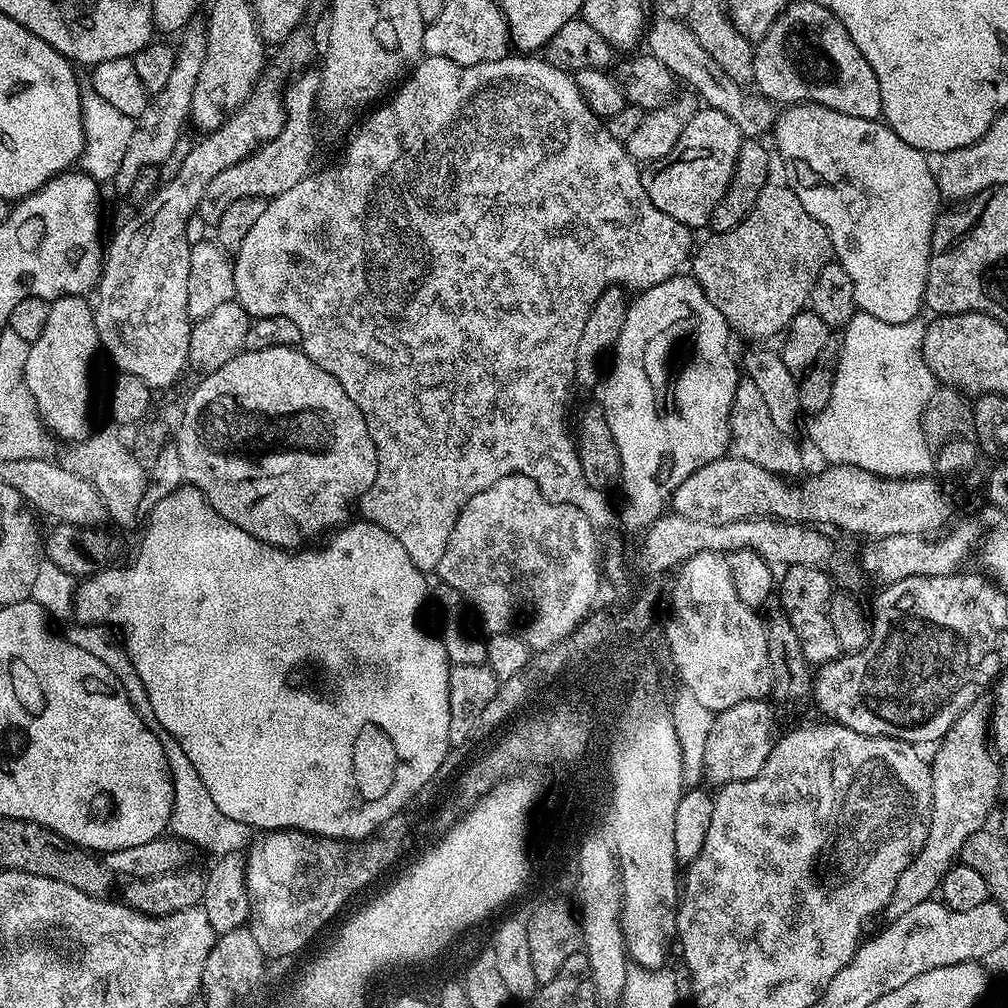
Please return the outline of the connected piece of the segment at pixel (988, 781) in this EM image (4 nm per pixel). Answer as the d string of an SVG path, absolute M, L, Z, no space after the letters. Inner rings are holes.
M977 702L963 712L959 713L954 726L935 745L936 753L930 756L930 767L932 769L932 813L928 823L926 842L919 854L912 859L910 866L898 874L894 894L882 913L885 921L891 922L902 918L906 910L918 906L918 902L926 902L937 895L940 883L944 880L949 868L957 863L962 846L966 846L966 838L970 834L981 831L992 812L996 800L1000 796L1000 766L993 749L990 747L990 712L983 703Z

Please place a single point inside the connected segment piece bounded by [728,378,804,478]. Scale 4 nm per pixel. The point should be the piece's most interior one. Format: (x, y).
(753, 436)

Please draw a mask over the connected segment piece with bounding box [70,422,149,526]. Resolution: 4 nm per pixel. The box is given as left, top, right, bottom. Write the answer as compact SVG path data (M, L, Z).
M107 422L100 431L89 433L82 440L71 441L72 474L86 478L98 490L112 522L120 526L132 525L141 515L142 496L149 482L147 469L134 458L129 445L120 436L121 429Z

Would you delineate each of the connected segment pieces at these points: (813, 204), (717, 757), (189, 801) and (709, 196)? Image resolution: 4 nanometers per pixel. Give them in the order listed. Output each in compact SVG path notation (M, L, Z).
M789 104L777 115L774 125L776 148L792 173L787 183L806 206L806 214L818 218L830 234L835 259L854 282L857 309L882 322L901 324L921 315L930 262L932 231L942 208L940 186L936 184L929 157L902 142L894 130L880 120L854 118L821 104Z
M765 699L743 700L715 715L704 749L704 775L708 782L723 786L746 781L762 770L776 741L776 716L768 703Z
M75 636L71 637L74 646L86 650L86 654L94 654L102 666L106 666L118 678L118 682L126 690L138 718L146 722L148 729L162 742L162 750L166 754L168 772L172 775L172 813L168 828L171 835L181 839L189 846L197 844L200 848L212 852L213 857L225 856L231 852L244 852L251 845L254 839L254 829L249 824L234 822L234 818L226 818L222 810L218 810L214 798L210 798L210 790L202 783L202 778L198 778L198 770L194 770L194 765L190 763L190 758L182 751L182 746L178 746L178 738L174 738L154 718L154 706L150 706L150 698L146 694L146 686L142 686L142 678L138 678L138 670L134 670L134 662L130 662L127 651L119 643L116 644L108 636Z
M707 106L701 107L688 119L686 130L682 130L674 150L670 150L670 154L666 154L666 158L651 161L641 171L642 186L646 190L650 202L654 202L654 206L658 206L658 210L662 210L662 214L670 214L670 218L682 222L687 228L699 230L703 224L705 227L711 221L714 206L718 206L718 202L722 202L722 194L726 194L726 190L730 186L730 178L734 174L741 139L740 127L730 118L726 118L726 114L722 114L722 110L714 110Z

